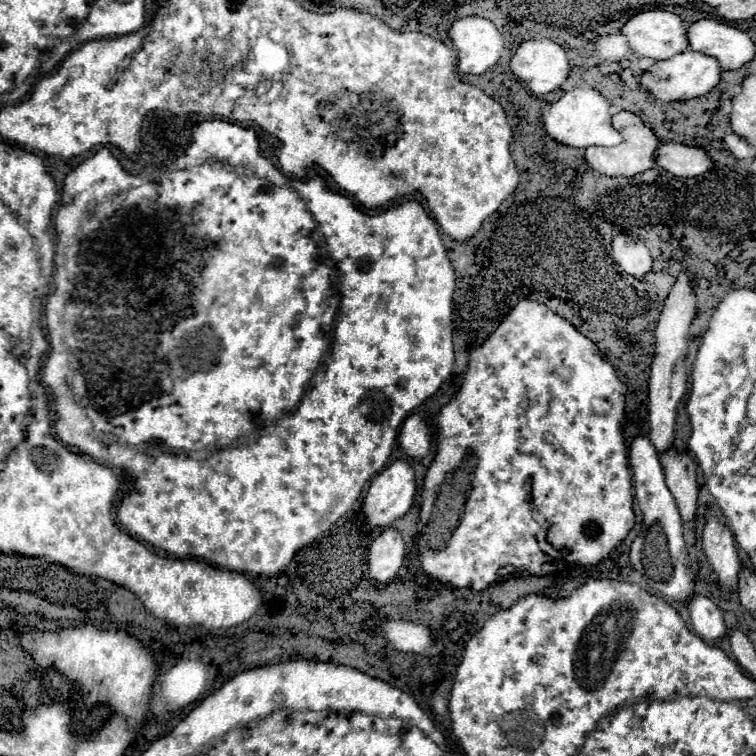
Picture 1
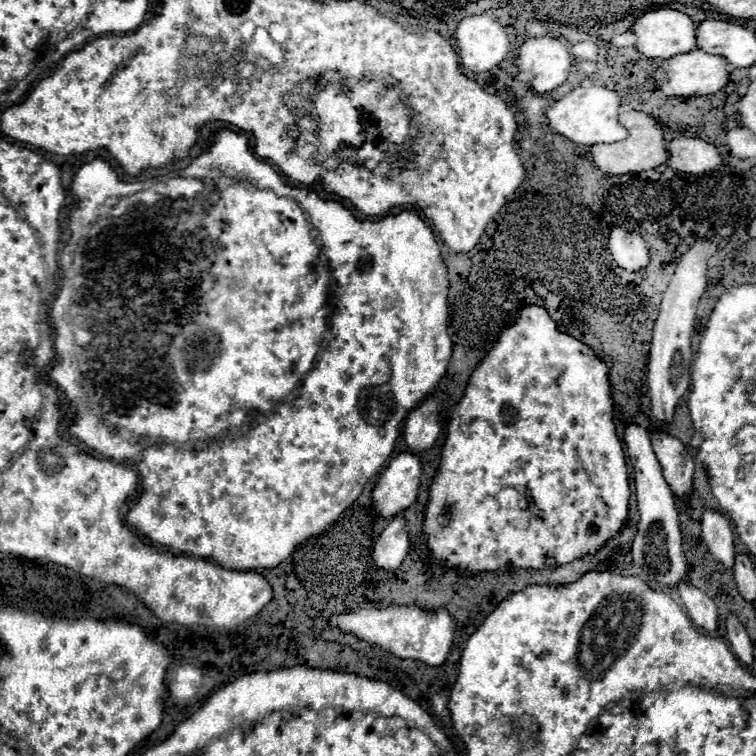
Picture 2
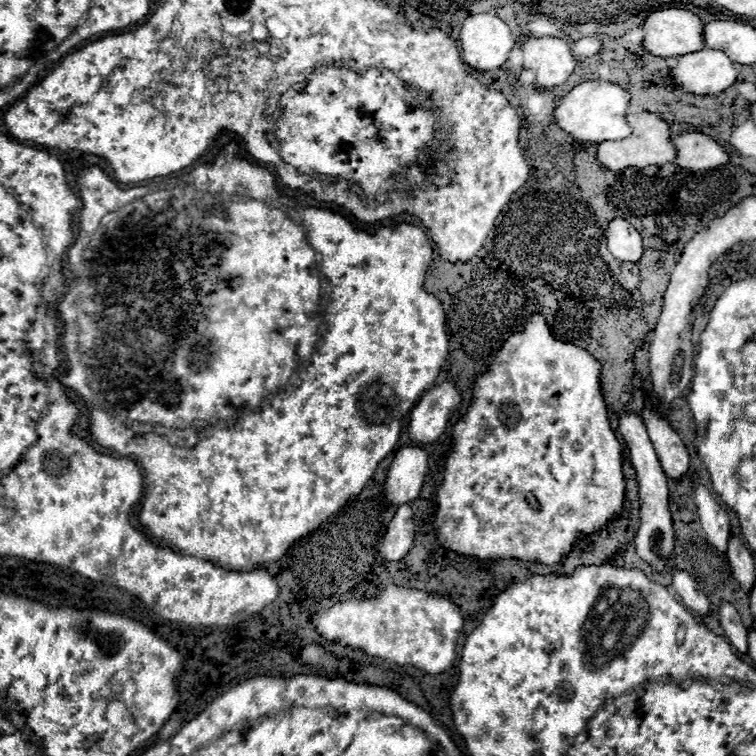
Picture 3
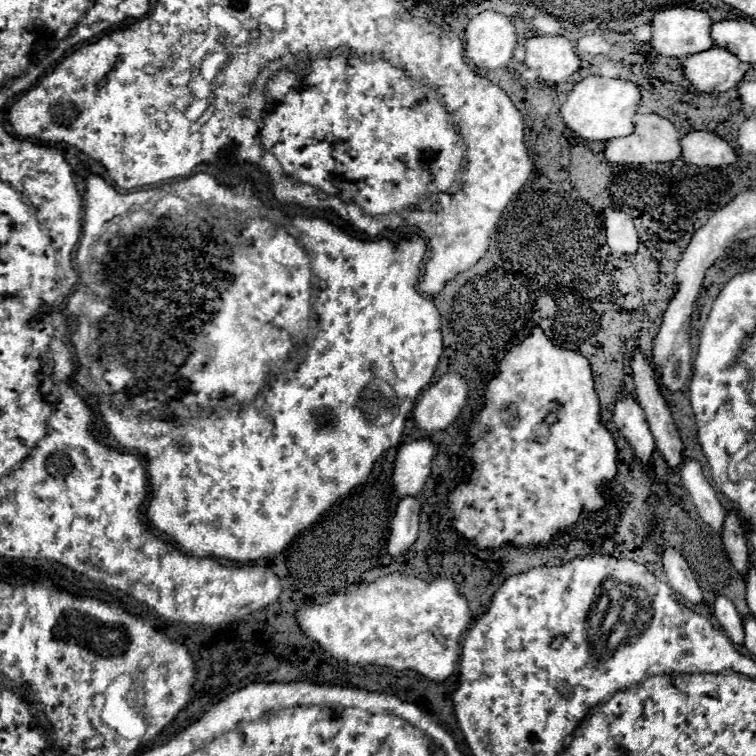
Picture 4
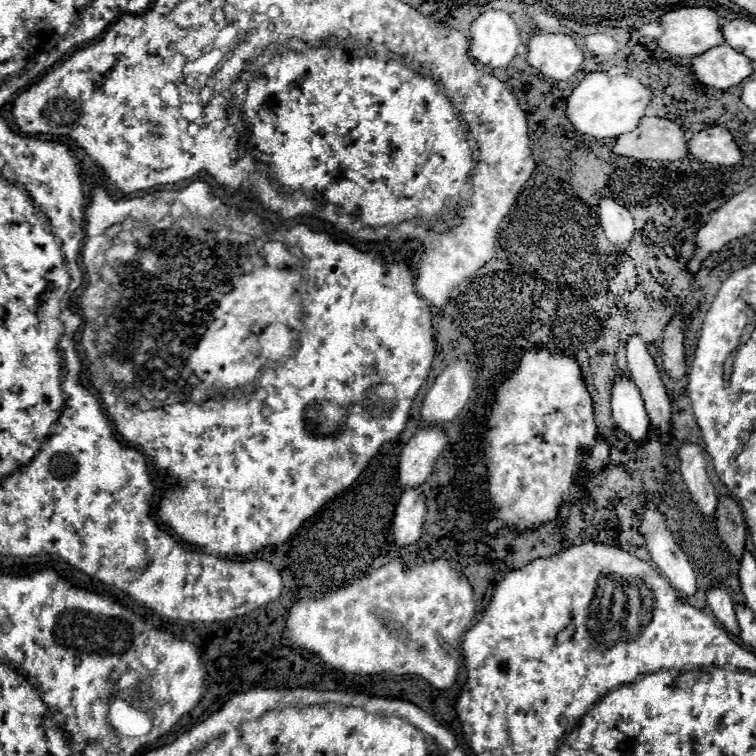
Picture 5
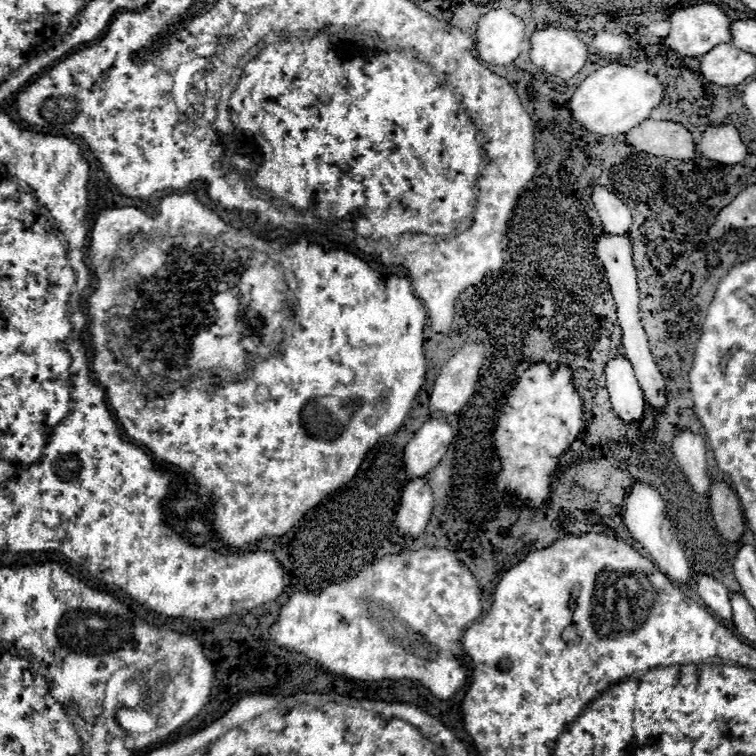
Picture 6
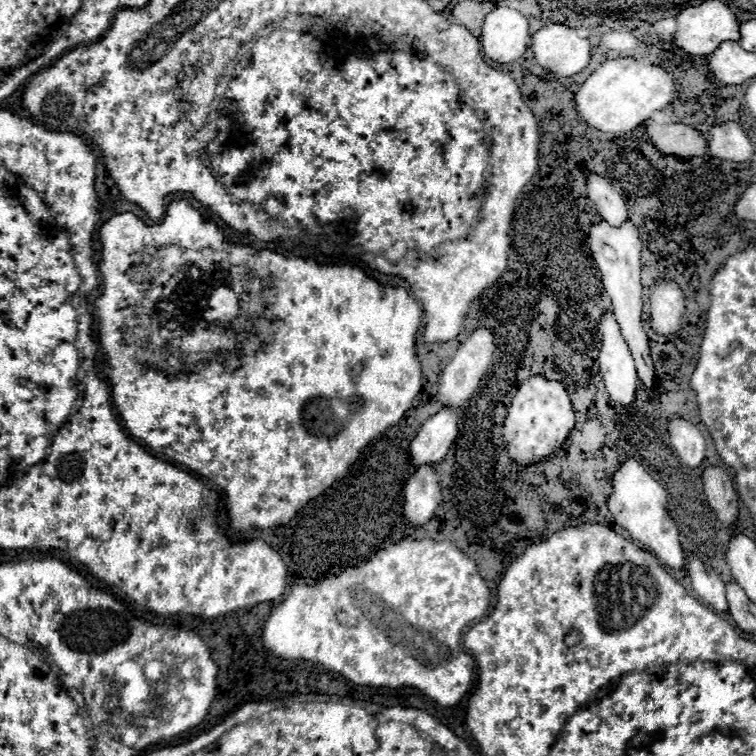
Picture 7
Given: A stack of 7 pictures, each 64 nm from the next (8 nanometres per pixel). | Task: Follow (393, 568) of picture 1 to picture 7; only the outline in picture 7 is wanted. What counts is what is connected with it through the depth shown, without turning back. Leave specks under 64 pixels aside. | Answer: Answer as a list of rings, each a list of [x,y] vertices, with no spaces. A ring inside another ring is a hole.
[[[422,466],[416,474],[412,474],[402,488],[404,510],[402,520],[406,526],[420,528],[424,526],[436,512],[442,502],[438,476],[432,466]]]

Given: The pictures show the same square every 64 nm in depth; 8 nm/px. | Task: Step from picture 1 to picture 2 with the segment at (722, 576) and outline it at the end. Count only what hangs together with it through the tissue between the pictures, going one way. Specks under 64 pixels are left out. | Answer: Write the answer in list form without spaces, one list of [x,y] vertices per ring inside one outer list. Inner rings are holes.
[[[706,510],[702,516],[702,538],[708,546],[708,552],[724,568],[734,568],[734,532],[730,522],[718,510]]]

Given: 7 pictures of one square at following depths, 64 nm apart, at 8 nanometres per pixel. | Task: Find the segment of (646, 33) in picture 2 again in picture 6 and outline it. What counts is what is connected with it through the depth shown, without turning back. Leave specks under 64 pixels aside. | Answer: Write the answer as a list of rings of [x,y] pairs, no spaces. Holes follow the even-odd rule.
[[[700,4],[670,14],[670,32],[664,38],[664,46],[682,56],[700,58],[720,42],[730,42],[730,20],[716,4]]]

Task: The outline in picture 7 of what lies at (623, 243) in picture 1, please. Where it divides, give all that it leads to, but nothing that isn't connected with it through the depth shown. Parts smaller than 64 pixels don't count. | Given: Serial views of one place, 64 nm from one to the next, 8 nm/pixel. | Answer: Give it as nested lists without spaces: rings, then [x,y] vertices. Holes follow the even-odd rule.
[[[588,174],[588,198],[594,202],[600,218],[610,226],[622,226],[628,220],[628,208],[622,196],[596,174]]]

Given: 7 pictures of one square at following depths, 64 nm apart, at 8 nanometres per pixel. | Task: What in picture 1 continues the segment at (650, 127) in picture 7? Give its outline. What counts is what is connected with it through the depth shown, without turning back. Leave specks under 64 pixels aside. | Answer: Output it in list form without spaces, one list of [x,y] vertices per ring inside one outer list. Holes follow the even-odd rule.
[[[624,110],[612,116],[612,126],[620,130],[622,142],[614,146],[610,152],[592,152],[592,148],[588,148],[584,154],[588,166],[604,176],[634,176],[648,168],[654,168],[654,150],[658,148],[658,140],[654,132],[648,126],[644,126],[644,122],[636,114]]]

